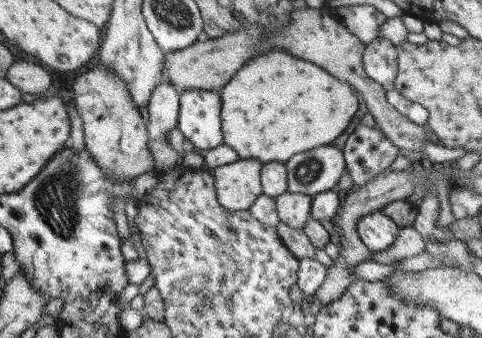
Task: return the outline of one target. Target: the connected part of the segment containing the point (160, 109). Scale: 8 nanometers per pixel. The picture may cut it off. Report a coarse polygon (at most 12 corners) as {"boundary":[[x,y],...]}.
{"boundary":[[170,82],[154,86],[148,100],[147,149],[153,169],[179,165],[167,145],[176,126],[178,94]]}

